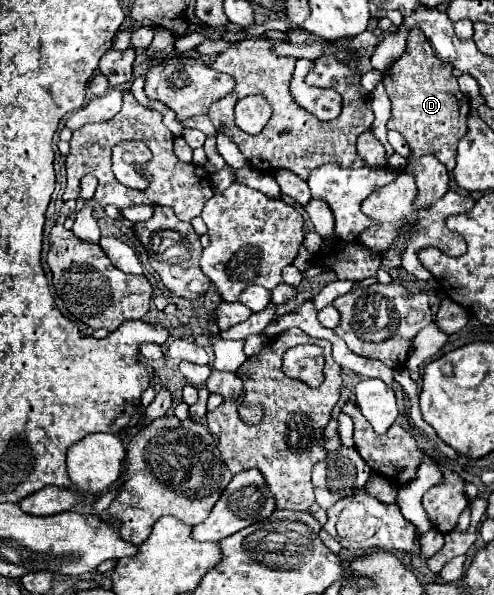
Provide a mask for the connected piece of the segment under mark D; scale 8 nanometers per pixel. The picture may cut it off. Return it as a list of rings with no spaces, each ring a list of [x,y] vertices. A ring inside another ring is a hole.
[[[412,29],[404,55],[384,73],[382,81],[392,101],[392,117],[388,121],[388,129],[402,133],[410,147],[408,159],[434,155],[440,163],[446,165],[448,171],[454,169],[456,143],[468,131],[466,119],[470,113],[470,99],[460,93],[452,71],[452,65],[436,59],[426,37],[418,29]]]

